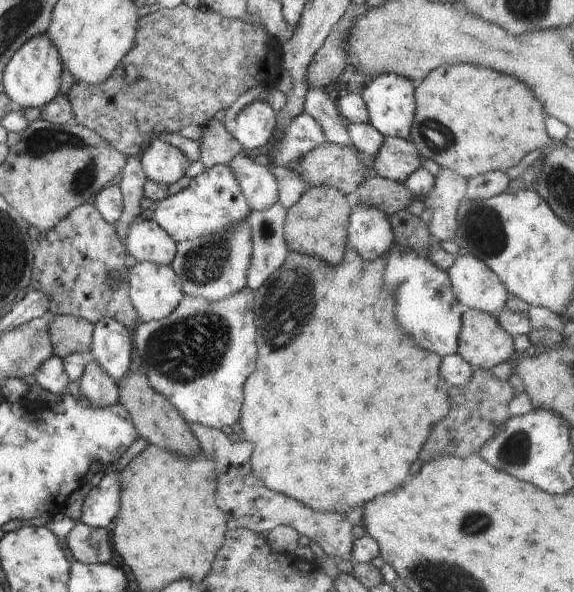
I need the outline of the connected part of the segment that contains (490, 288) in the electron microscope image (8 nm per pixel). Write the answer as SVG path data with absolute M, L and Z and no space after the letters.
M456 255L454 265L447 270L456 300L466 309L473 308L498 316L508 300L506 287L500 279L476 256Z

